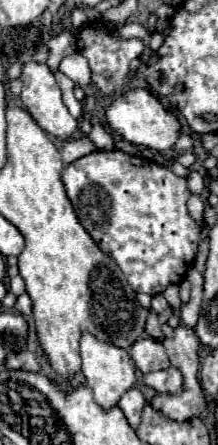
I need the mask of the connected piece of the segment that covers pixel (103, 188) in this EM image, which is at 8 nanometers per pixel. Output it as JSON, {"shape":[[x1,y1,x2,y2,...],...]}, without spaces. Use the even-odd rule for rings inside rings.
{"shape":[[93,151,61,171,61,181,65,185,67,197,77,213,79,223,97,243,97,247,107,253,123,271,129,285,137,293,159,295,169,285,181,283,187,271,193,267,193,259,201,245,201,229,187,211,187,197,191,195,185,177,177,177,171,169,157,165,155,161,127,155,123,151]]}

